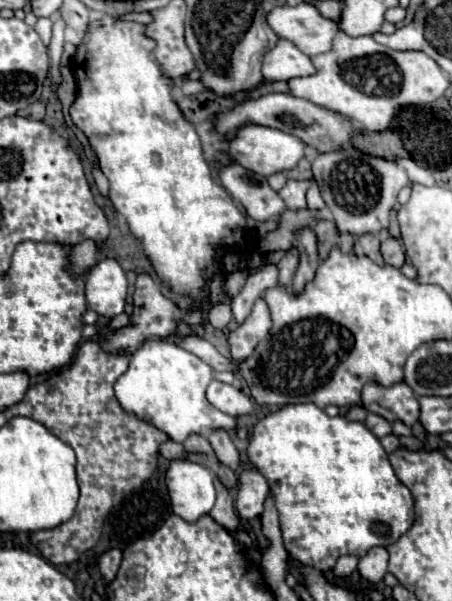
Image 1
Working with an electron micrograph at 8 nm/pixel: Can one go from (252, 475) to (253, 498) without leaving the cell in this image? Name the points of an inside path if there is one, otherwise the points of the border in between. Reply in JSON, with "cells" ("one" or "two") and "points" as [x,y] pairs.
{"cells":"one","points":[[251,496]]}

